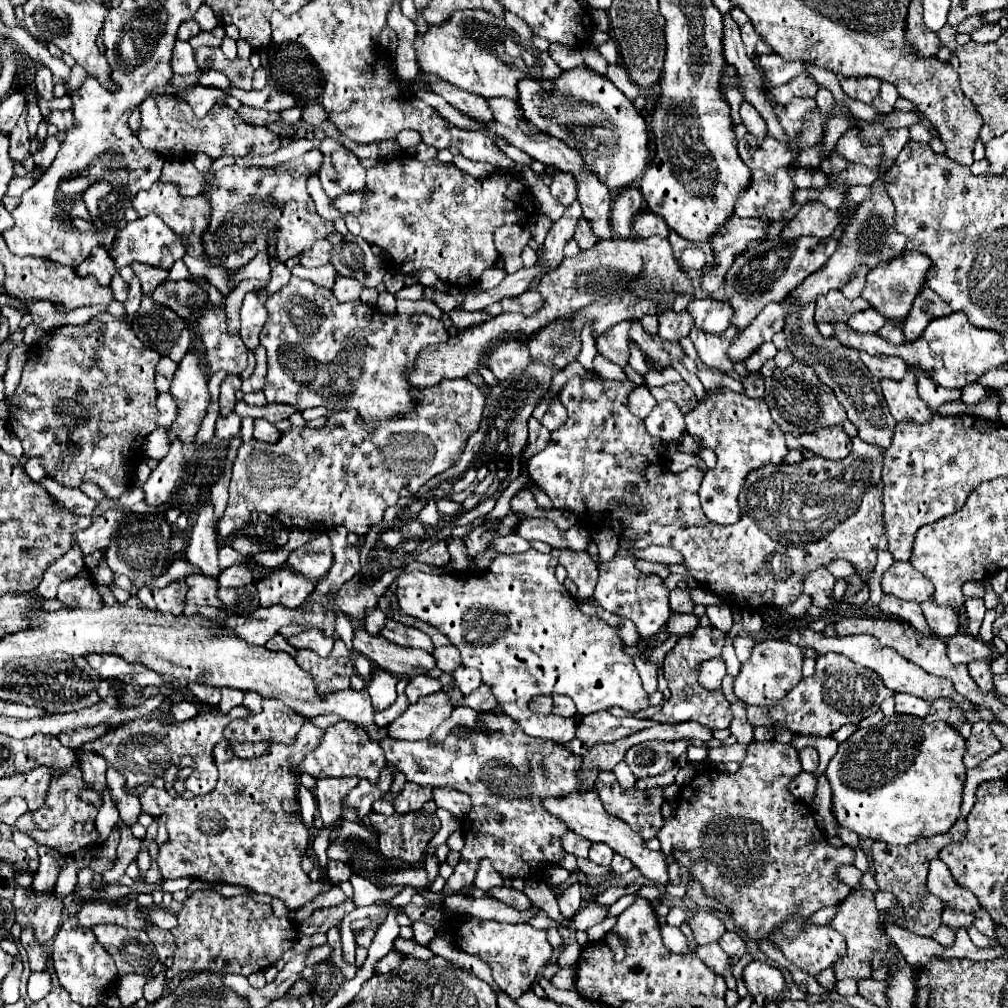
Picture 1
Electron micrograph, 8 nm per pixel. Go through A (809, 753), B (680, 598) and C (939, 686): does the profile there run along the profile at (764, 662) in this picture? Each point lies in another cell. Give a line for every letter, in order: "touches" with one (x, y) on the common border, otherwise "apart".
A: apart
B: apart
C: touches (793, 644)

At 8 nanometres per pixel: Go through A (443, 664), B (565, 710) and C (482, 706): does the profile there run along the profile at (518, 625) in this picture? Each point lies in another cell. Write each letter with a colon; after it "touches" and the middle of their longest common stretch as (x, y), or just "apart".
A: touches (459, 652)
B: touches (571, 700)
C: touches (491, 692)

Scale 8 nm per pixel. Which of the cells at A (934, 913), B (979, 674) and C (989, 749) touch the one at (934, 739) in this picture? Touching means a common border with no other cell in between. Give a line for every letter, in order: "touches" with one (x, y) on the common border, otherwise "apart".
A: touches (917, 839)
B: apart
C: touches (963, 755)

